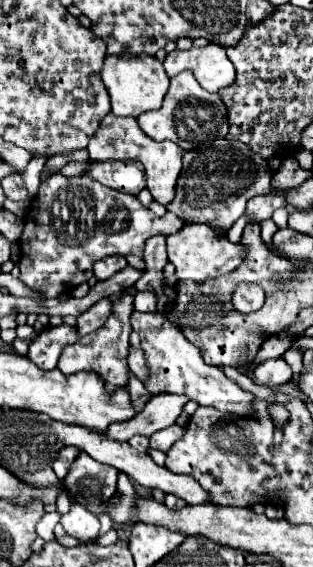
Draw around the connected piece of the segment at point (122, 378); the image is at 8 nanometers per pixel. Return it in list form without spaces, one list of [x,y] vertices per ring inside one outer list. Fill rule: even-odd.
[[[128,290],[124,298],[114,300],[114,312],[112,316],[104,322],[104,326],[100,326],[98,332],[86,334],[82,336],[76,344],[64,348],[60,360],[58,360],[58,370],[64,374],[70,372],[94,372],[104,380],[104,388],[108,394],[114,394],[120,388],[128,386],[128,378],[130,378],[130,368],[128,368],[128,348],[130,348],[130,320],[128,316],[132,314],[132,300],[134,294]]]

